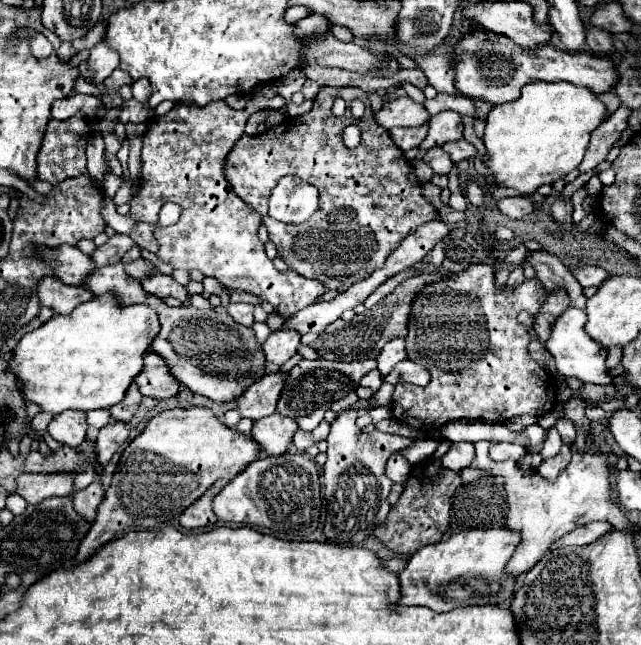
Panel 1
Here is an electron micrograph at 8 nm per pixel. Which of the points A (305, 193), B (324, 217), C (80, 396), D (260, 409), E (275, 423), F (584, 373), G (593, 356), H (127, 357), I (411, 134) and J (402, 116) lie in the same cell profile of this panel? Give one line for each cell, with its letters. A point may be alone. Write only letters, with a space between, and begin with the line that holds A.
A
B
C H
D
E
F G
I
J

